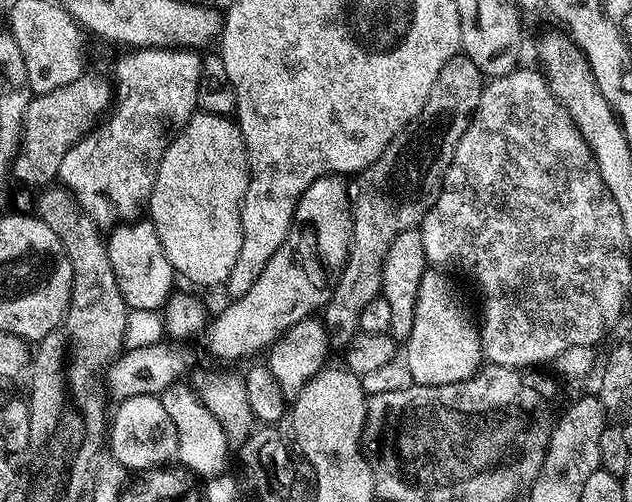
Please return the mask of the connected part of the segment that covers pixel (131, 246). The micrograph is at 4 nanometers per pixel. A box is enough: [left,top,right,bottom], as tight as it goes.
[106,219,176,310]

